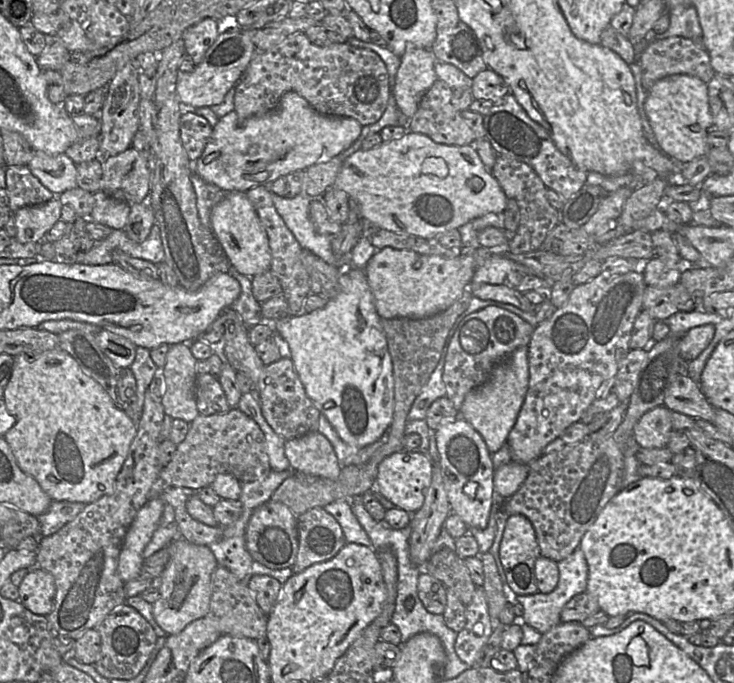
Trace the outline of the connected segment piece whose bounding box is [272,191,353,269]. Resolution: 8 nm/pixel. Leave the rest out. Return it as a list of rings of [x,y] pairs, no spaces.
[[[302,191],[293,198],[286,198],[272,193],[272,200],[278,214],[303,249],[311,251],[338,269],[353,267],[351,252],[337,257],[332,251],[331,239],[315,230],[309,215],[309,205],[312,201],[310,195]]]

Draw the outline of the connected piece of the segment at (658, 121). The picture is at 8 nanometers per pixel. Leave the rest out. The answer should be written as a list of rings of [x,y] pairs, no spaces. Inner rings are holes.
[[[687,74],[666,76],[647,91],[644,109],[663,153],[680,164],[706,156],[710,149],[707,135],[713,127],[707,83]]]

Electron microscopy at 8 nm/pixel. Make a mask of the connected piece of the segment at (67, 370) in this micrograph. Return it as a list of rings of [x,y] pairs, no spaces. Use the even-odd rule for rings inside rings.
[[[60,348],[48,350],[37,355],[18,354],[14,356],[13,370],[5,387],[3,399],[7,411],[15,418],[15,424],[4,435],[20,469],[31,475],[54,501],[73,501],[89,504],[104,495],[112,494],[115,480],[127,457],[130,444],[137,433],[137,424],[112,400],[108,392],[92,377],[83,372],[77,361]]]

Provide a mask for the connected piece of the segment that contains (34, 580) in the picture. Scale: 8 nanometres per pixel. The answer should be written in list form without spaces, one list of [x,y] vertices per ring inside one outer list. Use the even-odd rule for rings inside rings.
[[[40,567],[29,569],[18,586],[18,601],[32,613],[46,617],[54,608],[56,593],[54,577]]]

